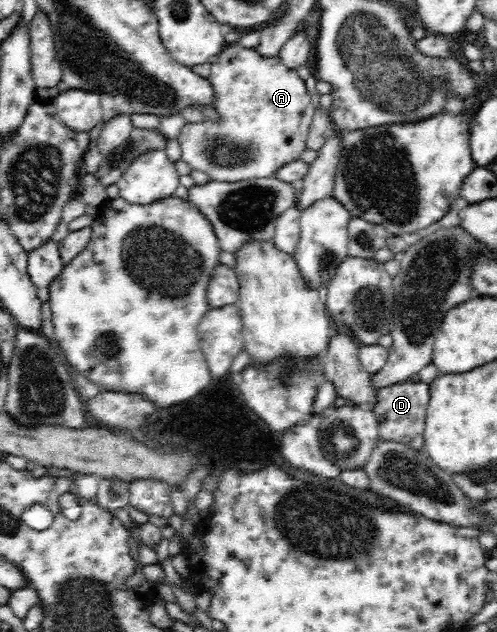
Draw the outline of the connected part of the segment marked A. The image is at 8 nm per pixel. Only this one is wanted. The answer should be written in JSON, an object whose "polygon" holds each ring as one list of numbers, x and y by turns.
{"polygon":[[239,43,227,45,218,55,217,62,211,65,207,77,216,92,217,100,214,108,220,116,220,121,201,121,186,123,177,137,182,149,181,159,193,170,207,174,210,181,240,182,253,178,272,177,281,164,296,161,307,149,305,140,311,126,311,120,316,107,311,103,311,97,305,81,297,71,287,70,279,57,263,57,257,49,242,47]]}

